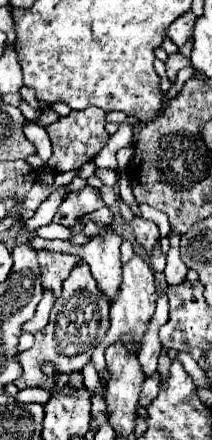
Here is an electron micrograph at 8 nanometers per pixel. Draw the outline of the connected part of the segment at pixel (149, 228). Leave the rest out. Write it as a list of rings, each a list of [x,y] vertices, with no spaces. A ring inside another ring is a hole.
[[[136,215],[134,219],[132,219],[132,229],[134,229],[134,235],[136,235],[136,241],[138,243],[142,243],[144,245],[144,249],[146,249],[146,255],[150,255],[152,253],[152,245],[158,241],[158,225],[154,223],[154,221],[150,221],[150,219],[144,219],[142,215]]]

